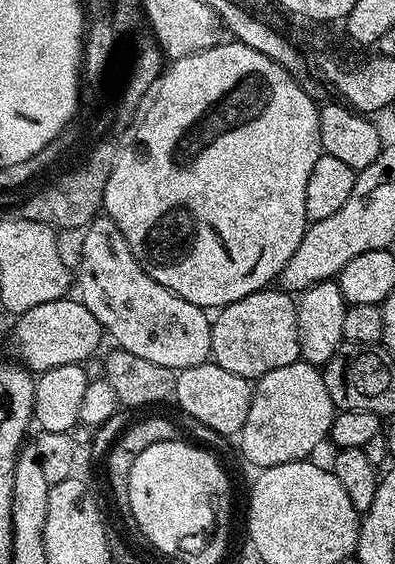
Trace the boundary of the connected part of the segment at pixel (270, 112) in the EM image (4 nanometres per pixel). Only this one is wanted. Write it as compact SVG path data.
M219 42L214 48L196 52L172 61L158 77L148 101L149 109L142 111L137 133L133 136L133 144L118 151L113 161L111 178L107 178L107 190L103 212L113 220L115 226L122 231L130 246L131 254L141 264L143 270L167 290L206 310L220 310L231 302L239 302L239 298L247 298L247 294L255 294L268 289L269 284L280 277L283 266L295 254L295 246L303 238L307 221L305 219L305 203L307 202L307 178L311 178L311 169L323 153L319 138L319 104L313 101L298 81L290 76L271 58L259 54L259 50L251 50L251 46L243 46L236 42Z

